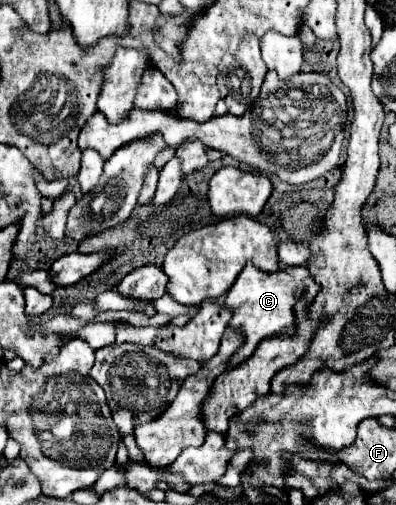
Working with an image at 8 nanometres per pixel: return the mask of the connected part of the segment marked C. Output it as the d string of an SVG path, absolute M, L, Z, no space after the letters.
M249 262L249 266L245 266L241 270L241 274L237 276L233 288L225 294L225 300L223 300L223 304L233 312L229 328L231 330L241 330L243 336L245 336L241 348L229 360L229 368L237 368L241 362L245 362L264 338L282 335L290 336L295 333L294 306L295 302L303 296L303 292L307 292L311 300L319 292L319 286L315 284L315 280L307 272L307 268L295 266L295 268L277 270L277 272L271 274L271 272L257 270Z

